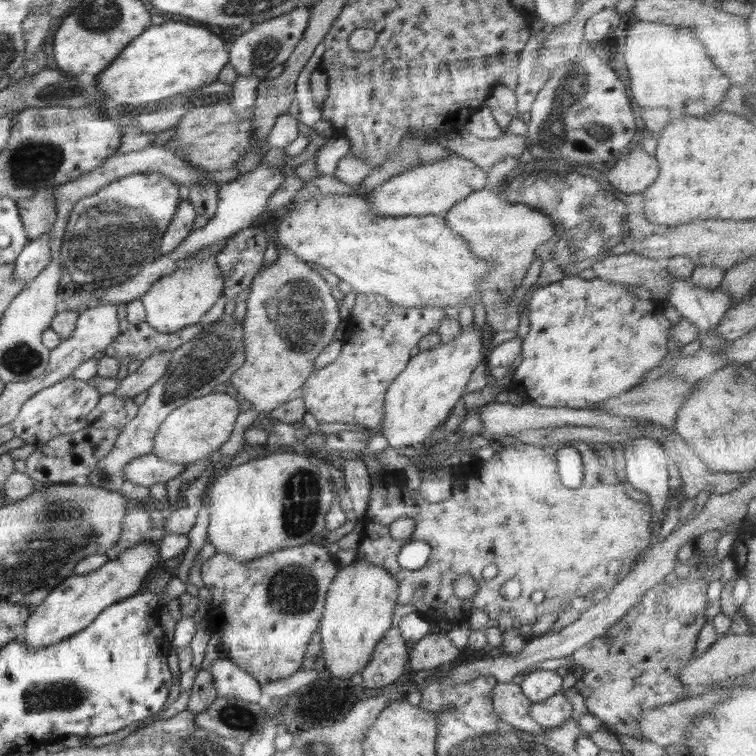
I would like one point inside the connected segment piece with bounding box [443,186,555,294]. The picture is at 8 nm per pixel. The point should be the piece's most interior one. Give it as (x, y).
(497, 231)

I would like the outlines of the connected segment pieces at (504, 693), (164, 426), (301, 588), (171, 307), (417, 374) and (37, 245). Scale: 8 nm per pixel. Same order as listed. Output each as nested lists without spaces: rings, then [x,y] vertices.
[[[512,681],[497,682],[493,688],[493,709],[509,725],[528,733],[546,731],[530,715],[531,700],[523,695],[521,687]]]
[[[232,392],[216,393],[190,399],[183,406],[176,408],[160,425],[154,439],[152,453],[164,460],[190,464],[202,460],[211,452],[219,450],[232,430],[241,410],[238,408],[236,395]]]
[[[312,542],[278,550],[248,562],[238,562],[222,552],[216,552],[212,558],[203,562],[201,577],[222,614],[217,619],[220,628],[218,634],[224,640],[222,646],[228,648],[229,659],[261,685],[292,676],[301,668],[311,636],[318,631],[325,594],[339,570],[340,565],[335,556],[330,555],[326,547]]]
[[[210,261],[188,262],[182,268],[177,268],[170,275],[158,280],[141,297],[146,310],[145,321],[162,334],[170,334],[197,324],[222,296],[223,288],[224,276]]]
[[[474,324],[468,330],[462,330],[452,342],[443,341],[436,348],[420,351],[412,357],[405,369],[392,381],[384,398],[384,417],[380,430],[392,448],[401,448],[423,444],[429,438],[436,437],[438,428],[450,416],[455,404],[464,395],[463,390],[471,374],[480,361],[485,360],[480,330]]]
[[[51,230],[27,242],[14,262],[14,280],[25,283],[38,280],[44,268],[50,265],[50,239]]]

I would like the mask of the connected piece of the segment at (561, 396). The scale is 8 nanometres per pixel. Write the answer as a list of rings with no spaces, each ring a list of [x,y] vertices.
[[[577,276],[554,282],[553,284],[536,289],[533,292],[532,298],[527,304],[530,314],[530,332],[523,340],[522,345],[522,361],[516,367],[514,375],[511,377],[508,385],[508,390],[515,392],[522,397],[523,404],[536,407],[567,407],[572,409],[586,409],[594,404],[604,403],[610,398],[614,398],[623,392],[629,391],[637,384],[642,383],[642,376],[650,370],[656,369],[660,365],[661,360],[668,354],[668,326],[671,322],[646,322],[648,318],[659,318],[660,303],[655,300],[640,300],[636,295],[632,296],[628,292],[628,285],[616,284],[616,282],[608,282],[606,280],[595,277],[592,280],[584,280]]]

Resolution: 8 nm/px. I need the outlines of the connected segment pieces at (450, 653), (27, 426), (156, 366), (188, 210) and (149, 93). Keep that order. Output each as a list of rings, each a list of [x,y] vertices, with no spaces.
[[[428,633],[409,651],[409,660],[414,670],[437,671],[442,664],[454,660],[460,651],[447,635]]]
[[[65,378],[32,396],[11,422],[14,438],[20,438],[26,445],[34,447],[46,444],[49,440],[70,434],[88,426],[87,415],[99,404],[102,395],[86,380]]]
[[[171,352],[153,354],[145,358],[135,372],[120,375],[119,387],[115,390],[113,396],[133,399],[137,394],[148,390],[164,376],[170,359]]]
[[[180,199],[176,212],[160,241],[159,254],[170,254],[193,231],[196,209],[188,199]]]
[[[186,22],[152,24],[96,76],[97,88],[105,94],[105,98],[136,113],[140,106],[150,102],[161,104],[164,98],[218,81],[220,70],[230,62],[229,48],[230,44],[199,25]]]

